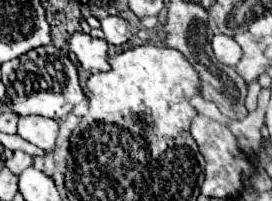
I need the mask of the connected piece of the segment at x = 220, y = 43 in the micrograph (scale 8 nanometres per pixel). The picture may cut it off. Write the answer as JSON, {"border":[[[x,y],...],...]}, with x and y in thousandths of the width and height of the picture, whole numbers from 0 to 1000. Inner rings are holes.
{"border":[[[794,174],[779,194],[779,244],[787,244],[787,274],[809,313],[824,323],[846,323],[846,333],[868,333],[875,303],[890,294],[890,244],[882,224],[853,194],[853,184],[824,184],[824,174]]]}

